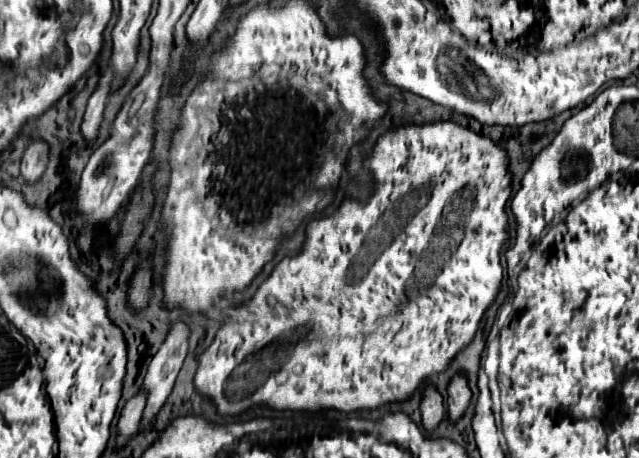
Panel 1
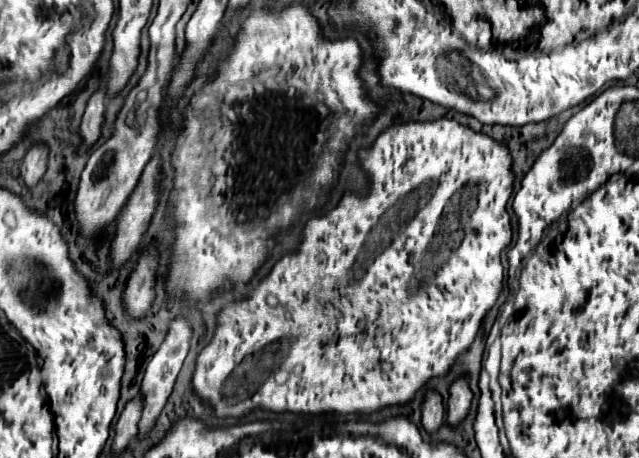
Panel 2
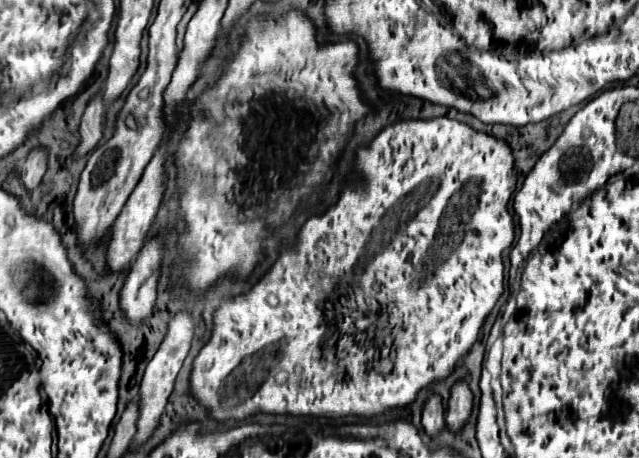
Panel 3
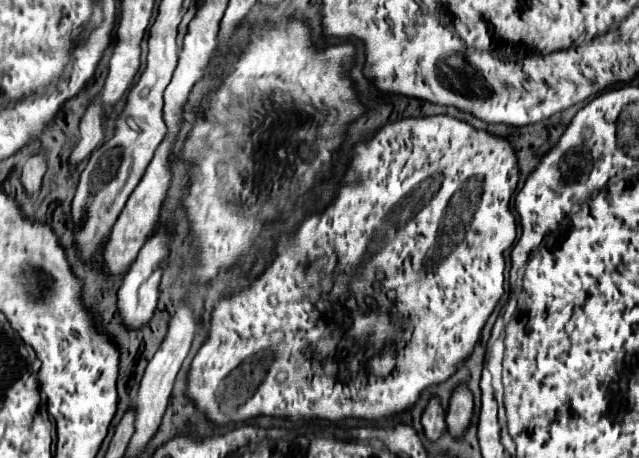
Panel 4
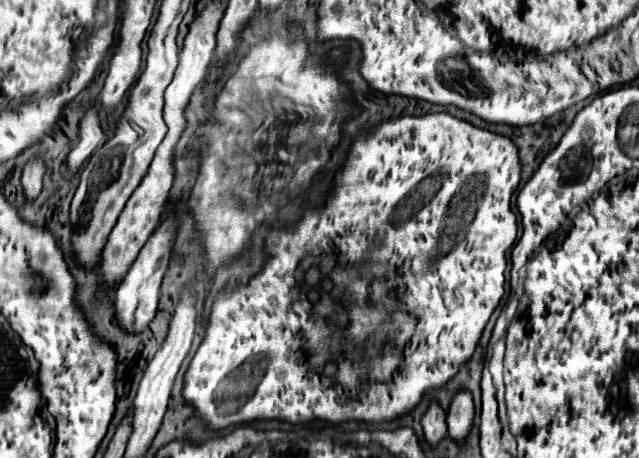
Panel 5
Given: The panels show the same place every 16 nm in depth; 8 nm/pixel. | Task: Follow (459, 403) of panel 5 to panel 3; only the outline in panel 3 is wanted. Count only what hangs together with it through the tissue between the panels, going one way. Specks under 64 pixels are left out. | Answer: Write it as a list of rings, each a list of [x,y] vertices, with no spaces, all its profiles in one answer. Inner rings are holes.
[[[458,380],[450,390],[446,410],[446,424],[452,432],[458,432],[464,426],[466,418],[470,416],[470,408],[472,408],[472,392],[464,380]]]

